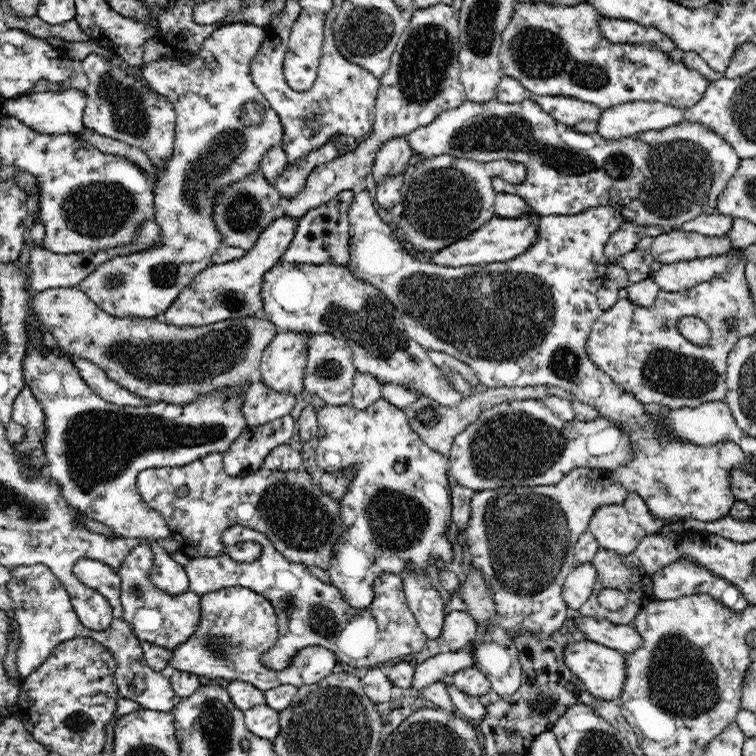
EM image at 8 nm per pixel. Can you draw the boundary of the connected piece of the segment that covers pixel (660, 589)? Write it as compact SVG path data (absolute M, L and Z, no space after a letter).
M678 559L670 564L666 564L666 566L650 575L650 581L652 587L654 587L654 597L657 600L675 600L682 596L708 594L712 599L736 612L740 612L749 606L746 598L732 583L720 576L716 576L716 574L710 572L710 570L702 565L688 561L688 559Z

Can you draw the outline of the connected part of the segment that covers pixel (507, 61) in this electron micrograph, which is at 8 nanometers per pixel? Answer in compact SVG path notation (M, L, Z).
M588 2L572 6L517 3L508 26L501 34L499 59L505 75L515 78L526 90L539 96L569 96L592 103L602 111L636 100L660 102L682 109L701 99L709 80L697 70L688 70L683 62L672 61L668 52L662 52L655 44L614 44L600 33L599 18L598 11Z

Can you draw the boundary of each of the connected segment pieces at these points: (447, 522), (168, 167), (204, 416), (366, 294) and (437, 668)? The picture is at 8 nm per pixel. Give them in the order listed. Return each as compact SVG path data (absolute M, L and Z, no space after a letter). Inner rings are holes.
M380 399L376 400L372 406L368 406L366 410L356 410L351 404L344 405L344 406L332 406L330 404L326 404L322 409L318 412L318 447L315 451L315 462L317 463L320 468L323 468L325 472L328 473L335 473L336 471L345 471L346 469L349 469L350 467L354 467L356 469L356 474L354 474L354 478L352 478L352 482L348 484L348 488L346 490L346 494L344 494L342 500L340 500L340 504L342 505L342 521L344 521L344 525L346 525L346 532L338 538L338 542L334 544L334 548L332 548L332 560L330 562L330 568L328 568L328 574L330 575L330 582L332 585L334 585L335 588L338 588L340 590L340 593L342 593L343 600L347 602L349 606L352 606L356 609L364 609L368 608L370 604L372 604L374 600L374 581L383 573L396 573L397 575L400 575L402 571L414 571L414 573L422 573L422 575L426 575L426 568L428 568L428 560L432 558L432 560L440 560L437 561L441 562L441 560L446 560L446 562L449 562L452 560L452 542L446 537L446 530L448 530L449 526L452 526L451 521L451 496L450 496L450 481L449 481L449 472L448 472L448 457L444 456L443 454L440 454L439 452L434 452L420 437L419 434L414 432L411 429L410 423L408 422L408 419L406 418L405 412L403 409L398 408L397 406L394 406L393 404L390 404L387 400Z
M242 22L224 24L209 35L196 53L196 58L189 64L181 63L179 58L172 55L141 67L143 80L155 93L168 99L177 114L174 152L162 166L156 167L156 184L153 186L154 219L162 231L163 240L154 249L120 256L99 264L94 272L78 284L78 288L104 312L120 318L161 317L182 289L186 288L197 274L213 264L212 256L224 244L214 223L216 196L233 183L257 172L264 154L281 145L284 136L280 117L270 107L251 75L252 60L264 39L263 27ZM108 278L119 278L119 281L115 285L108 285Z
M27 326L25 329L31 331L26 331L26 335L29 335L27 350L22 360L22 374L25 385L40 401L45 412L45 424L48 425L41 440L45 452L42 474L56 480L68 505L88 518L110 527L119 540L143 538L161 541L170 536L171 531L166 519L150 508L138 492L138 473L146 469L186 466L208 453L223 453L247 427L241 410L250 383L240 389L202 394L190 404L152 402L151 405L141 407L120 406L92 392L69 358L53 352L54 348L43 348L42 334L36 327Z
M278 261L264 273L261 286L263 310L278 330L298 331L314 334L331 334L346 341L353 350L353 363L357 372L370 374L380 385L394 384L406 387L408 391L418 391L422 397L435 400L438 404L454 409L463 399L453 385L444 377L442 369L431 360L428 351L412 340L405 331L402 317L384 293L374 285L356 277L348 265L324 263L319 265L296 264Z
M466 650L436 654L416 666L411 687L422 690L434 682L450 680L459 670L474 666L473 655Z

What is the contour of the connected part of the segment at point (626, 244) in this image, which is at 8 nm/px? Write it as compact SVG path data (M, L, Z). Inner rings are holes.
M624 219L620 228L610 235L604 255L609 260L611 267L616 267L616 262L620 262L622 256L634 250L644 236L654 238L662 233L664 229L661 226L638 226Z

